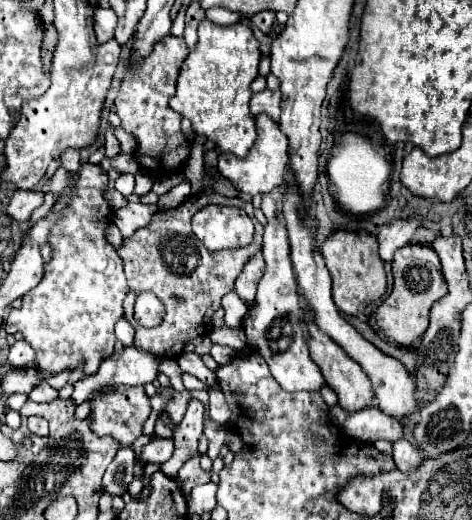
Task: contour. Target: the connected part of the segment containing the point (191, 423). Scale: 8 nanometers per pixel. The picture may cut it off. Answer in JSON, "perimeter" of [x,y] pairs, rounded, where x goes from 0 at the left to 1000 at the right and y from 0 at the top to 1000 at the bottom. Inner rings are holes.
{"perimeter":[[[405,765],[396,792],[392,792],[392,804],[379,815],[379,827],[367,831],[371,869],[341,896],[341,908],[350,908],[350,915],[358,915],[367,923],[375,919],[375,908],[388,896],[388,888],[396,888],[405,877],[413,877],[417,846],[422,846],[426,831],[430,831],[430,777],[413,765]]]}

